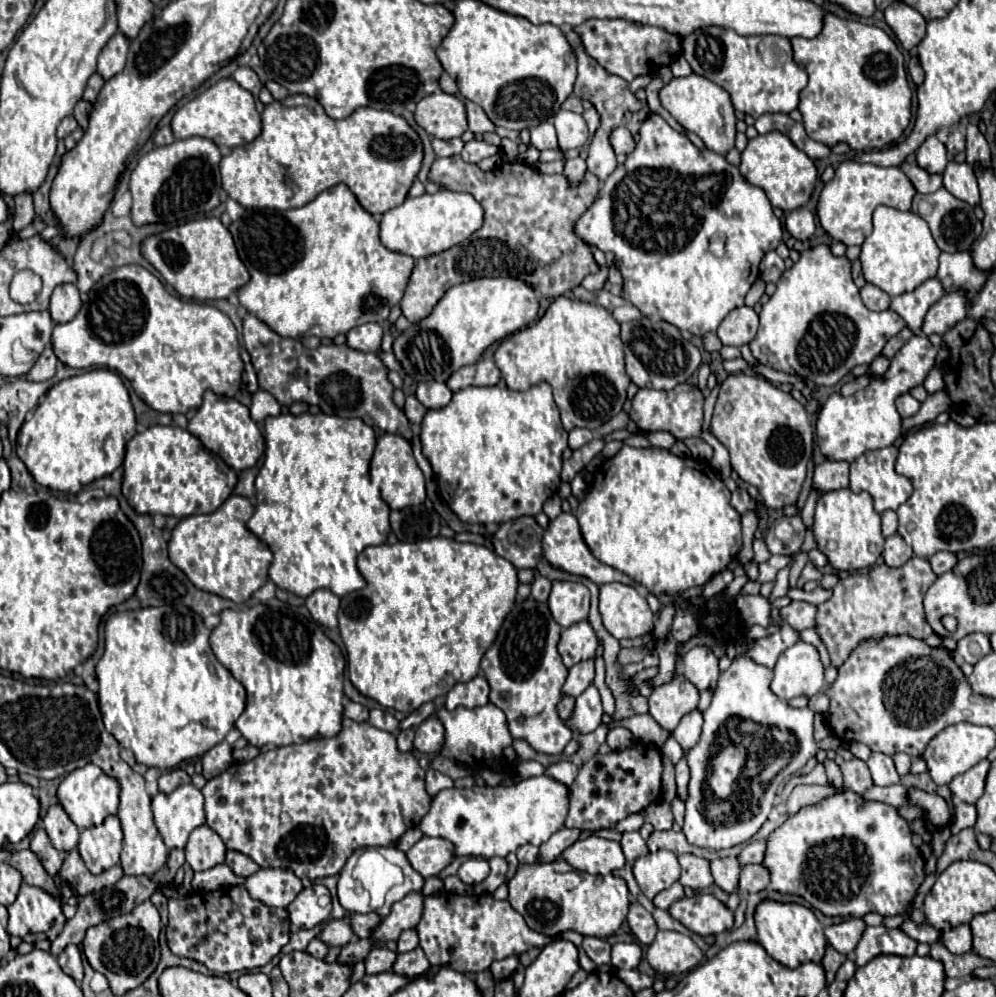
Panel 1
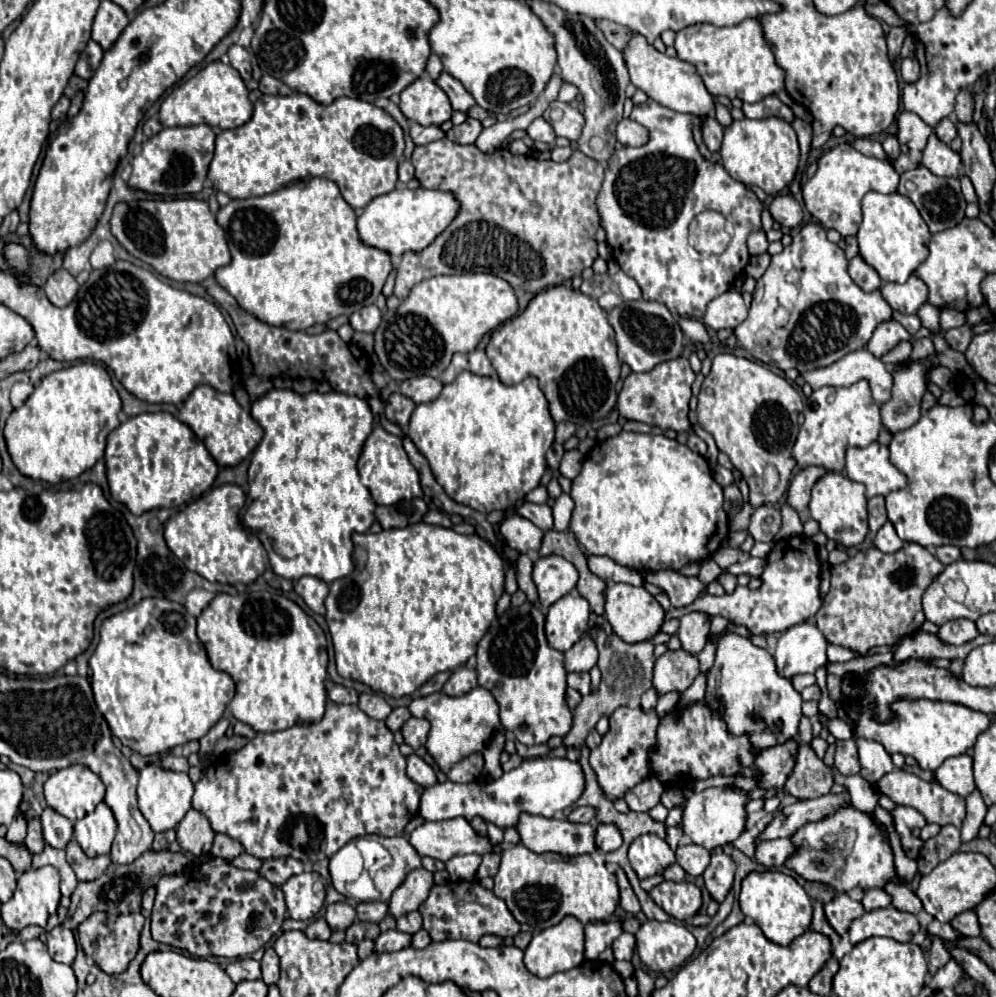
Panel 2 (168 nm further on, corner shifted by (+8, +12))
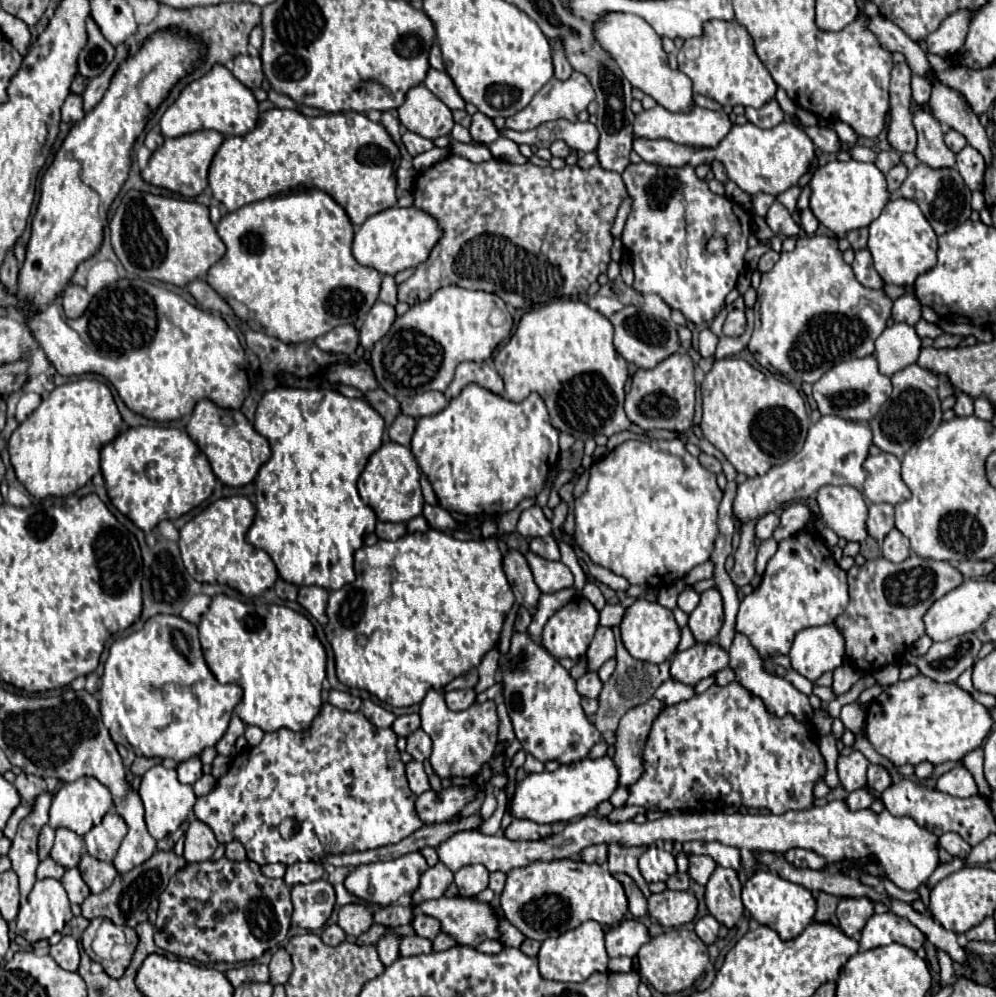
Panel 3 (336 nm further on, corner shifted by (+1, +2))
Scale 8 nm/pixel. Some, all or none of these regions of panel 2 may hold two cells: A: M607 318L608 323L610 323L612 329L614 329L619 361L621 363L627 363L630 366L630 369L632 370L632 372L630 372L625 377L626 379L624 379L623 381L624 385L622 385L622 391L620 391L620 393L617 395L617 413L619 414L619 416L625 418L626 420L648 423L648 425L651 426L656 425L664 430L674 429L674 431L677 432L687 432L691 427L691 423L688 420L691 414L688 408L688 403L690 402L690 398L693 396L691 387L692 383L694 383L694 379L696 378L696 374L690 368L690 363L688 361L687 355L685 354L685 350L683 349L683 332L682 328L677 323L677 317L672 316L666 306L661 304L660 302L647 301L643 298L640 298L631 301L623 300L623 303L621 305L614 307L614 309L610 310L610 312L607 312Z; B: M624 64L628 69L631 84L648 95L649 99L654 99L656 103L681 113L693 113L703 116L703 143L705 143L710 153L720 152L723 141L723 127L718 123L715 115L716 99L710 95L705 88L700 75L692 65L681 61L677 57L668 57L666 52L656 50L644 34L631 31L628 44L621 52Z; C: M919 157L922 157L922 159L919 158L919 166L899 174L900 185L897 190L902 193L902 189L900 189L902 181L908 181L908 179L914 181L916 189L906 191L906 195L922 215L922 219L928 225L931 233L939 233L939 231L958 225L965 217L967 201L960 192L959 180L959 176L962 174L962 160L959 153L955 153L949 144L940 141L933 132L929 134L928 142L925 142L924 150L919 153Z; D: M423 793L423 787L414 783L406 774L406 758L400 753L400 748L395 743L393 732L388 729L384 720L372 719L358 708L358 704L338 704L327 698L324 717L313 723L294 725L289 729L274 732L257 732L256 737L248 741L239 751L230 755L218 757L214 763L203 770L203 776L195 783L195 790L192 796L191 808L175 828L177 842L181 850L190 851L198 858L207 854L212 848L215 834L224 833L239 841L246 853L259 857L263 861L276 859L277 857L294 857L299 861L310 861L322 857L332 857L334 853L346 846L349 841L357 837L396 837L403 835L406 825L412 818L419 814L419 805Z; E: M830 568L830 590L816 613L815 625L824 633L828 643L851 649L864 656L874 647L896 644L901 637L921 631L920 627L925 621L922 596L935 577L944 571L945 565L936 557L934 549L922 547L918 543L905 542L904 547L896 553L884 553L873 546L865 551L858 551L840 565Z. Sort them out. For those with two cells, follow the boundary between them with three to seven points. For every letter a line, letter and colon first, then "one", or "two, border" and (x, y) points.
A: two, border (684, 354), (658, 362), (651, 369), (644, 372), (632, 372)
B: one
C: two, border (920, 164), (939, 176), (958, 178)
D: two, border (191, 808), (195, 808), (207, 818), (209, 825), (215, 833)
E: one

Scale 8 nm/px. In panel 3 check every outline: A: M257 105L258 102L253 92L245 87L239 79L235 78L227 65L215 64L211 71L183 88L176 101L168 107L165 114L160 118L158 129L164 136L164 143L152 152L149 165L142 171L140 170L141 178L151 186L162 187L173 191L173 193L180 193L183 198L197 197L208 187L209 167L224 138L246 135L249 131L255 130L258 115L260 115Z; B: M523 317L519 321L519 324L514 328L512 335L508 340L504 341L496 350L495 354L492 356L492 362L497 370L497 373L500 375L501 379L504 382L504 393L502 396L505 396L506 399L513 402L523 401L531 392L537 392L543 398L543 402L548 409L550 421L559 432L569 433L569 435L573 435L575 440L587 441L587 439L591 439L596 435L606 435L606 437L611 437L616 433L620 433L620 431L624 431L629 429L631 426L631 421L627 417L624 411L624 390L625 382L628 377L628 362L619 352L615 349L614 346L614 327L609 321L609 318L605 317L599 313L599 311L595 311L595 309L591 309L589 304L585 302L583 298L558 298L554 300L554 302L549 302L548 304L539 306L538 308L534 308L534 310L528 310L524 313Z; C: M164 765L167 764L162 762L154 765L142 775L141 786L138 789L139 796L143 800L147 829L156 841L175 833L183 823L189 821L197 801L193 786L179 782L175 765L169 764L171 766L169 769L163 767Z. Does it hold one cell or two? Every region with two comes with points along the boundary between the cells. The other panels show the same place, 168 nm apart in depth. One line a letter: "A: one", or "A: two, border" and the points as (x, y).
A: two, border (224, 137), (217, 130), (203, 128), (181, 136), (164, 138)
B: one
C: one

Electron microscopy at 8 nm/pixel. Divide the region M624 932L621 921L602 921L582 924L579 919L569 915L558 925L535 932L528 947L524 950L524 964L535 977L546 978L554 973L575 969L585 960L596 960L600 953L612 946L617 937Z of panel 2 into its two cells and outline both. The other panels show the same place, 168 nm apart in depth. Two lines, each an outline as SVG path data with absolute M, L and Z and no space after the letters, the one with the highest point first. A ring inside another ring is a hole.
M569 915L558 925L535 932L528 947L524 950L524 964L535 977L546 978L554 973L575 969L585 961L585 924Z
M621 921L590 922L585 924L585 960L596 960L624 932Z

